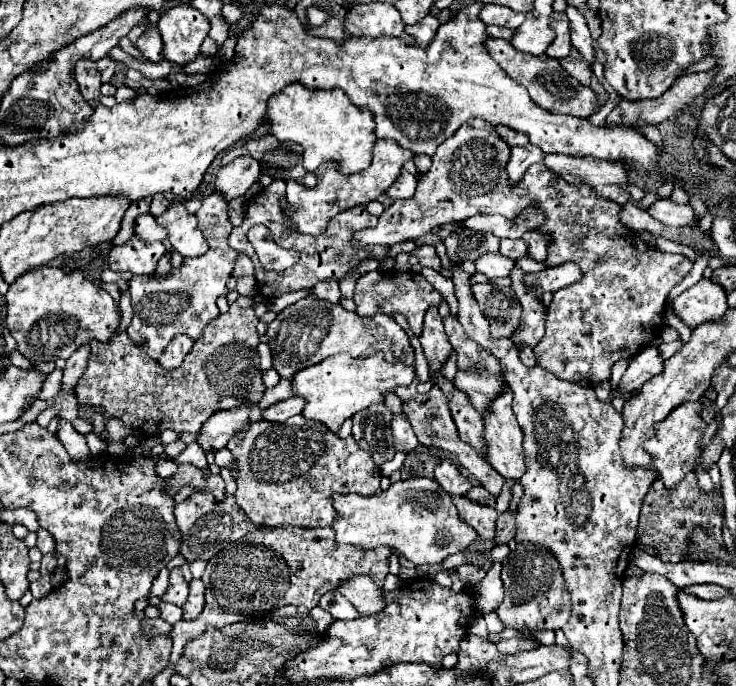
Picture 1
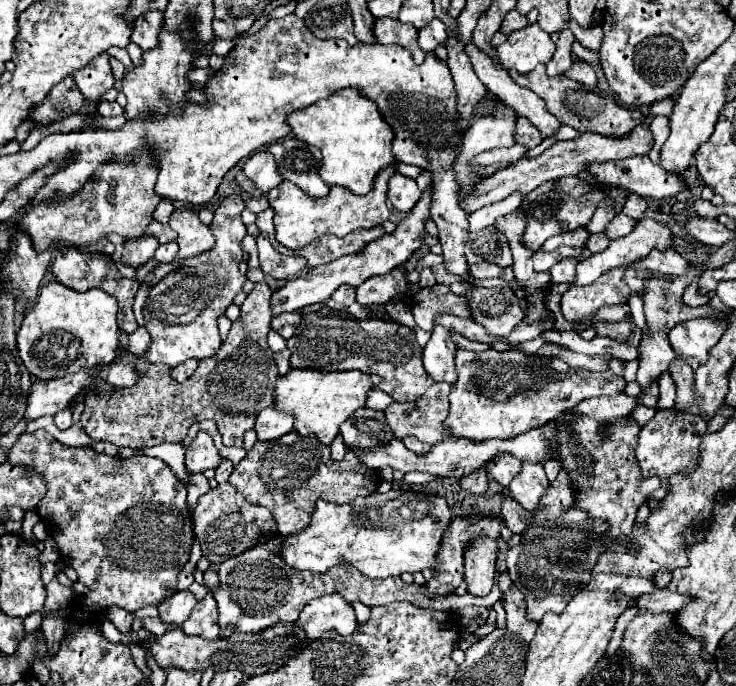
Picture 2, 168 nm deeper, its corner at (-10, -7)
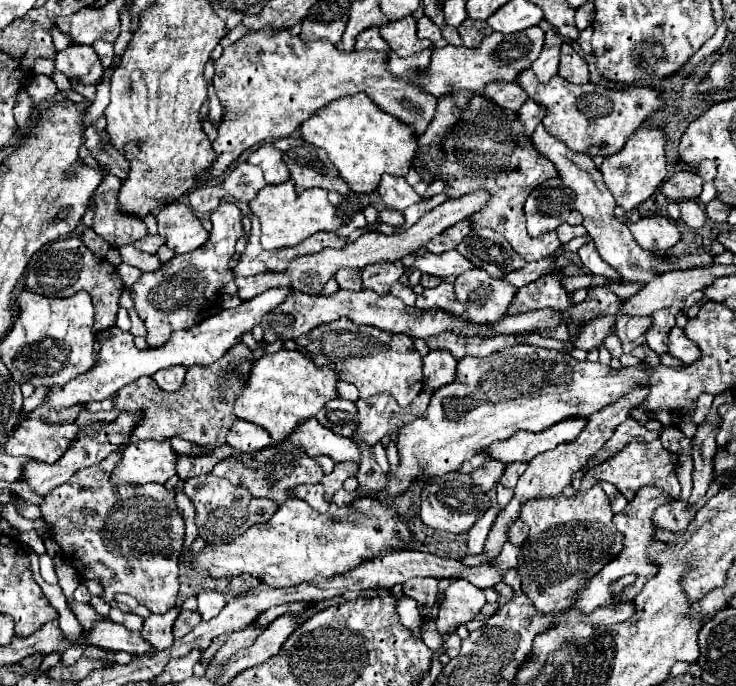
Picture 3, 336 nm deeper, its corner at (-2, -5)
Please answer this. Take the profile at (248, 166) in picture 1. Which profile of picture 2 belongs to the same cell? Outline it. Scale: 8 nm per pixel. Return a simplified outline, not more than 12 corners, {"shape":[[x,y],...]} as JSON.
{"shape":[[268,151],[254,153],[242,171],[268,193],[284,181]]}

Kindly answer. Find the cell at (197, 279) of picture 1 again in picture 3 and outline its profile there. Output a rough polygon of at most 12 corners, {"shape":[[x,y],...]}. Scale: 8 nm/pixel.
{"shape":[[220,203],[210,239],[130,287],[150,349],[190,329],[234,279],[240,209]]}

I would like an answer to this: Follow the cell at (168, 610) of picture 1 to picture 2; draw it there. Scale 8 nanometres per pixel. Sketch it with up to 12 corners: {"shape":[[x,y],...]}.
{"shape":[[142,619],[142,627],[152,635],[162,635],[168,627],[160,619]]}

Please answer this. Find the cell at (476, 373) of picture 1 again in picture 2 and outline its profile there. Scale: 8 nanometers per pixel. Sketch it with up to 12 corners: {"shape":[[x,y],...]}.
{"shape":[[458,349],[442,427],[512,439],[624,377]]}

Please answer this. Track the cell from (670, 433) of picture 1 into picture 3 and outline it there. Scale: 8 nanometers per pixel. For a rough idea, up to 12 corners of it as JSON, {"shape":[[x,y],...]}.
{"shape":[[636,437],[588,469],[580,491],[610,481],[628,501],[644,485],[680,497],[676,453]]}

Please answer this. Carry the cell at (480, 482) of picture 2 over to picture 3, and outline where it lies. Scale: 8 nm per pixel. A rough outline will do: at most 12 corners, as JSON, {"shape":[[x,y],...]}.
{"shape":[[488,461],[470,477],[480,489],[490,491],[500,479],[504,463]]}

